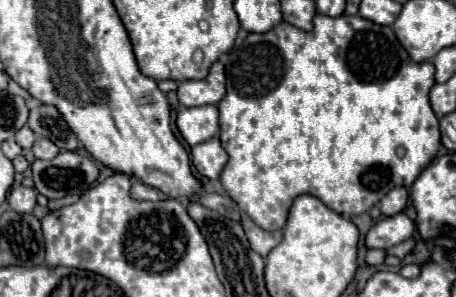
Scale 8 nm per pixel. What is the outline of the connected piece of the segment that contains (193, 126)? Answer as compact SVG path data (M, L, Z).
M212 104L196 106L196 108L182 108L176 118L176 126L182 134L182 138L196 146L200 142L206 142L212 136L218 136L218 108Z

